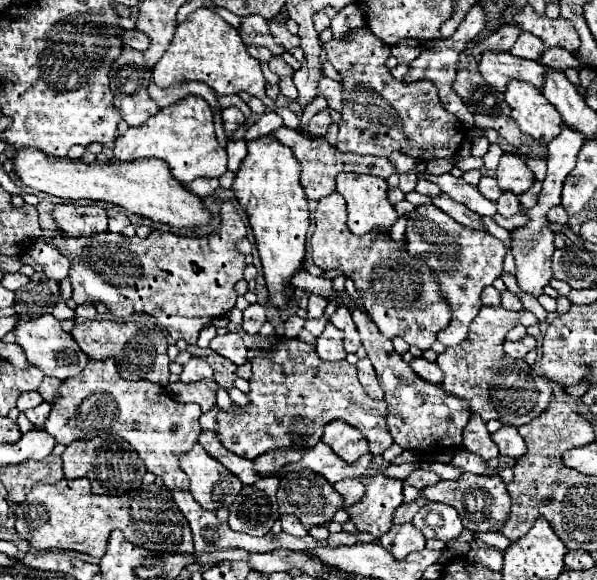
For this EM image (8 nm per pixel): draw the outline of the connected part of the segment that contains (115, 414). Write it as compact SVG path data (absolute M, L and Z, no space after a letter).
M113 358L91 360L81 370L81 374L77 374L75 378L67 378L59 388L53 406L55 410L51 410L43 428L59 444L67 446L75 440L93 438L103 432L117 434L137 450L149 472L163 478L167 488L179 486L187 490L189 478L181 470L179 458L197 444L197 438L201 434L199 406L195 404L179 406L179 402L175 402L159 384L129 382L121 378Z

